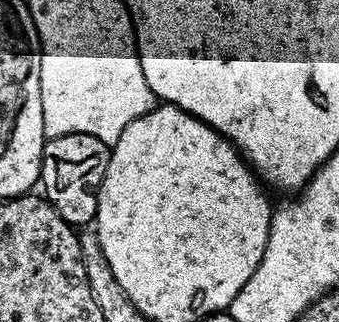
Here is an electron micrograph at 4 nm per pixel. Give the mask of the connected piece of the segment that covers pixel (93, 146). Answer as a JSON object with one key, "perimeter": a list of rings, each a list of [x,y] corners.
{"perimeter":[[[73,133],[47,140],[42,149],[42,176],[40,189],[45,200],[69,225],[81,227],[95,220],[98,215],[98,189],[102,186],[104,171],[108,167],[111,146],[100,143],[92,135]]]}

